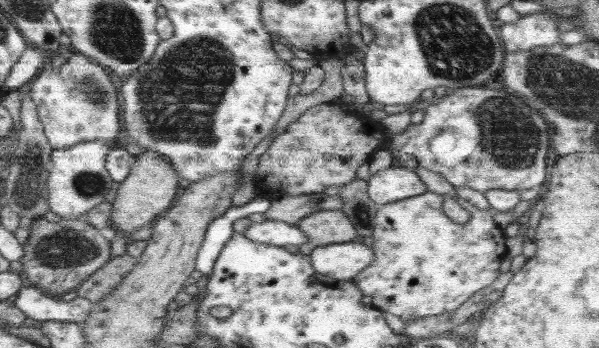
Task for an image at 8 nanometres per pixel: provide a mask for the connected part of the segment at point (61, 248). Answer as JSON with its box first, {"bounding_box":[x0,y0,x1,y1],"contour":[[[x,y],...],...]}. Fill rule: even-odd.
{"bounding_box":[18,218,112,297],"contour":[[[38,218],[32,221],[28,241],[22,244],[24,255],[18,259],[22,263],[21,274],[27,285],[39,288],[44,293],[53,297],[62,297],[66,292],[74,291],[85,279],[98,271],[112,255],[110,242],[104,238],[92,225],[84,219],[64,218],[58,223]]]}

